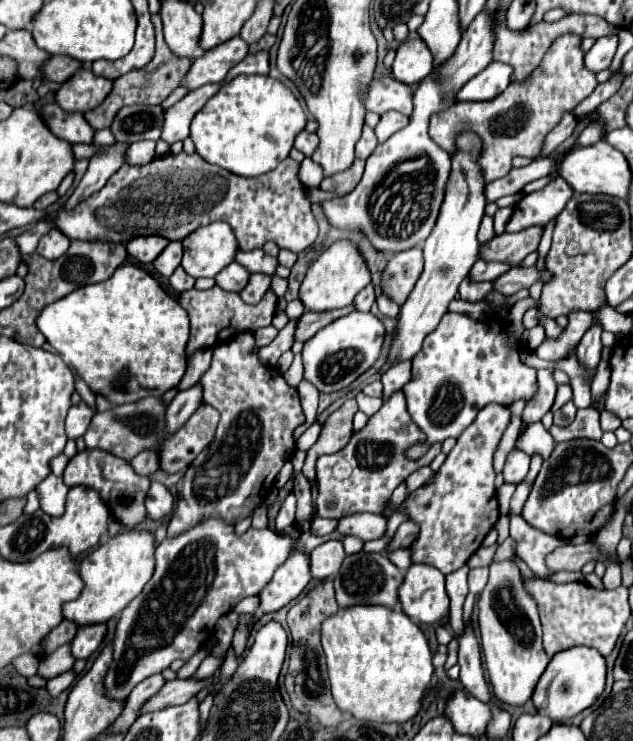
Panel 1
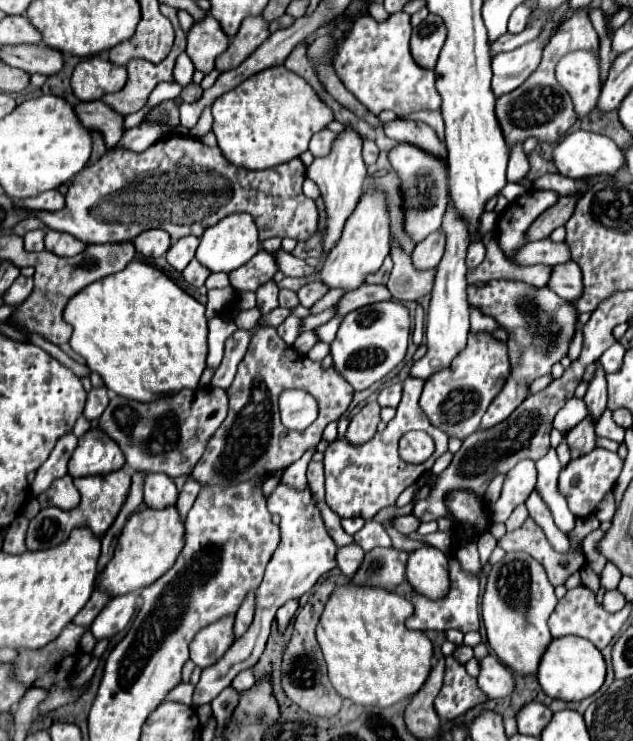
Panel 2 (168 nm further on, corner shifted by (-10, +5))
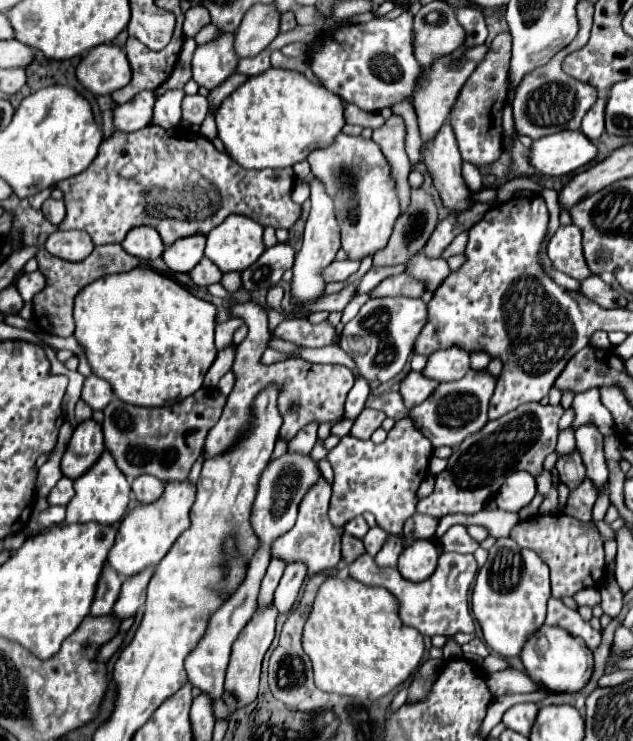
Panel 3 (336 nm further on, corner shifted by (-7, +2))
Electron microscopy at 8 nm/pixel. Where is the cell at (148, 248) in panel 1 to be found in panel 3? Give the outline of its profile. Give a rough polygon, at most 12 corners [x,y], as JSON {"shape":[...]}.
{"shape":[[133,227],[121,247],[145,261],[165,249],[153,227]]}

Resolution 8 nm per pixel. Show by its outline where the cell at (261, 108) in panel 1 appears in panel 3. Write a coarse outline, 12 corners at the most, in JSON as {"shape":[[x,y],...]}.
{"shape":[[299,71],[249,77],[215,121],[245,169],[329,147],[341,97]]}

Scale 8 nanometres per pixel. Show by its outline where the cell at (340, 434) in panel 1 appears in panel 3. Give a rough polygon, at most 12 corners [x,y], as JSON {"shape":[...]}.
{"shape":[[363,409],[351,435],[369,439],[385,421],[383,411]]}

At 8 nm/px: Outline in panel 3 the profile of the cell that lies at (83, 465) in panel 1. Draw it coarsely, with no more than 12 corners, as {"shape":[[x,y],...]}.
{"shape":[[83,421],[63,453],[61,471],[81,477],[103,453],[103,431]]}

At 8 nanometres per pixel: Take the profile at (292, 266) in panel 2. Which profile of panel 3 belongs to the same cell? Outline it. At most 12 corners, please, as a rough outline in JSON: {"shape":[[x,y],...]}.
{"shape":[[333,261],[325,281],[345,281],[357,273],[359,261]]}

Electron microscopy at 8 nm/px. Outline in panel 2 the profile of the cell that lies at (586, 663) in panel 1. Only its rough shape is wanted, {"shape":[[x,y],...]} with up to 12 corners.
{"shape":[[578,636],[552,640],[536,674],[550,698],[580,702],[606,660]]}

